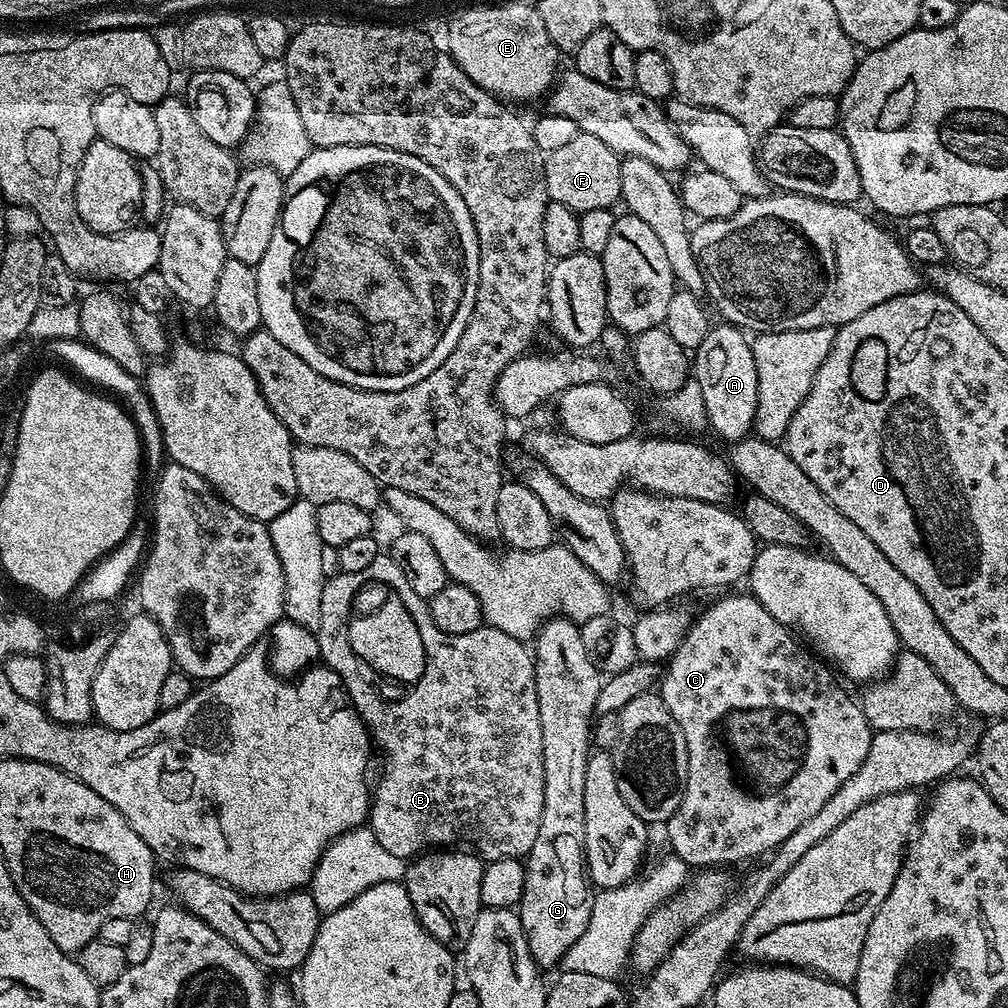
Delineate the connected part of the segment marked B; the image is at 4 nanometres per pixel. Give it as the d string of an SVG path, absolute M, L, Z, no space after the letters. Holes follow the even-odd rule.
M381 554L366 566L358 574L346 574L337 572L336 575L327 577L322 586L322 603L318 610L318 622L314 629L314 635L320 647L320 660L323 667L338 677L339 683L344 685L344 690L348 694L349 701L356 713L364 721L364 727L368 729L368 735L378 747L384 751L384 777L380 781L375 781L374 791L370 796L370 807L368 809L367 827L371 828L374 838L378 838L379 844L388 851L389 854L398 854L405 862L435 849L437 846L463 846L471 850L485 861L491 862L502 858L514 858L520 860L530 854L534 846L534 838L538 838L538 826L542 826L542 794L544 793L544 771L542 770L542 718L538 718L538 690L536 689L536 661L529 645L518 638L510 638L497 628L482 626L478 630L470 630L470 634L446 634L434 626L434 622L428 613L428 602L425 597L414 594L410 590L410 582L406 582L404 575L398 570L398 562L394 562L391 555ZM379 576L393 576L396 588L395 595L400 597L401 602L410 610L414 622L418 626L418 634L422 634L424 643L424 653L426 662L424 663L424 673L417 684L411 685L408 692L401 700L380 700L380 696L368 685L368 680L356 668L348 668L350 661L350 649L348 646L348 621L350 613L353 611L352 599L356 596L356 591L363 584L368 584L371 580L376 580Z

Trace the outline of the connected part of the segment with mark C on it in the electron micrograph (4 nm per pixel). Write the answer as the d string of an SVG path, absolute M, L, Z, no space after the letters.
M751 594L724 596L721 600L714 601L697 620L695 617L691 621L688 633L684 635L684 641L667 661L668 669L665 672L663 669L659 677L658 694L662 702L666 702L666 710L674 714L674 722L682 726L682 738L686 738L688 751L686 786L678 810L666 821L666 829L668 828L668 844L672 847L669 848L671 855L686 862L689 869L720 870L728 866L724 864L740 864L743 860L752 860L755 856L762 855L763 852L771 853L786 838L790 838L790 834L794 834L798 826L802 826L802 822L810 822L810 818L814 818L814 814L818 814L818 810L822 810L822 806L826 806L826 802L834 798L834 794L855 774L858 766L862 766L870 750L874 729L869 726L859 703L855 699L852 701L840 689L839 682L832 677L833 669L817 659L807 647L799 648L795 638L797 639L789 629L779 624L757 602L755 596Z

